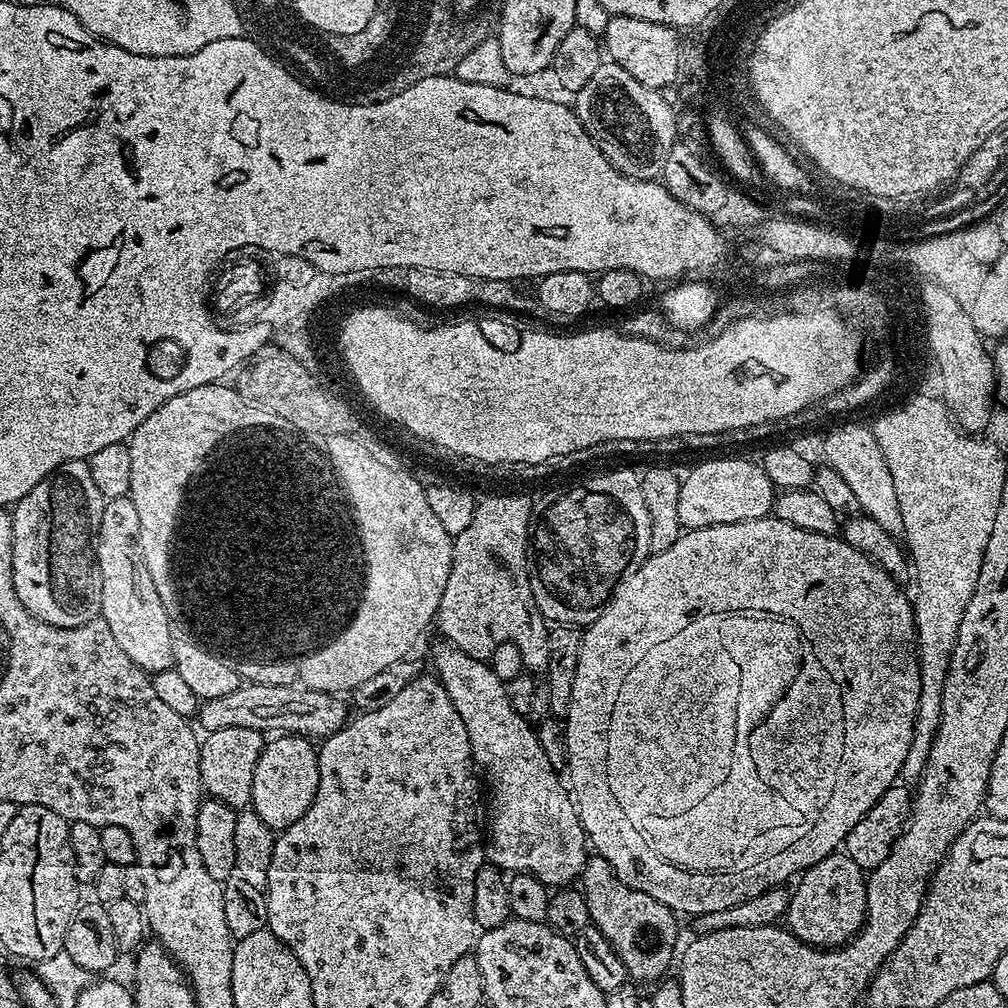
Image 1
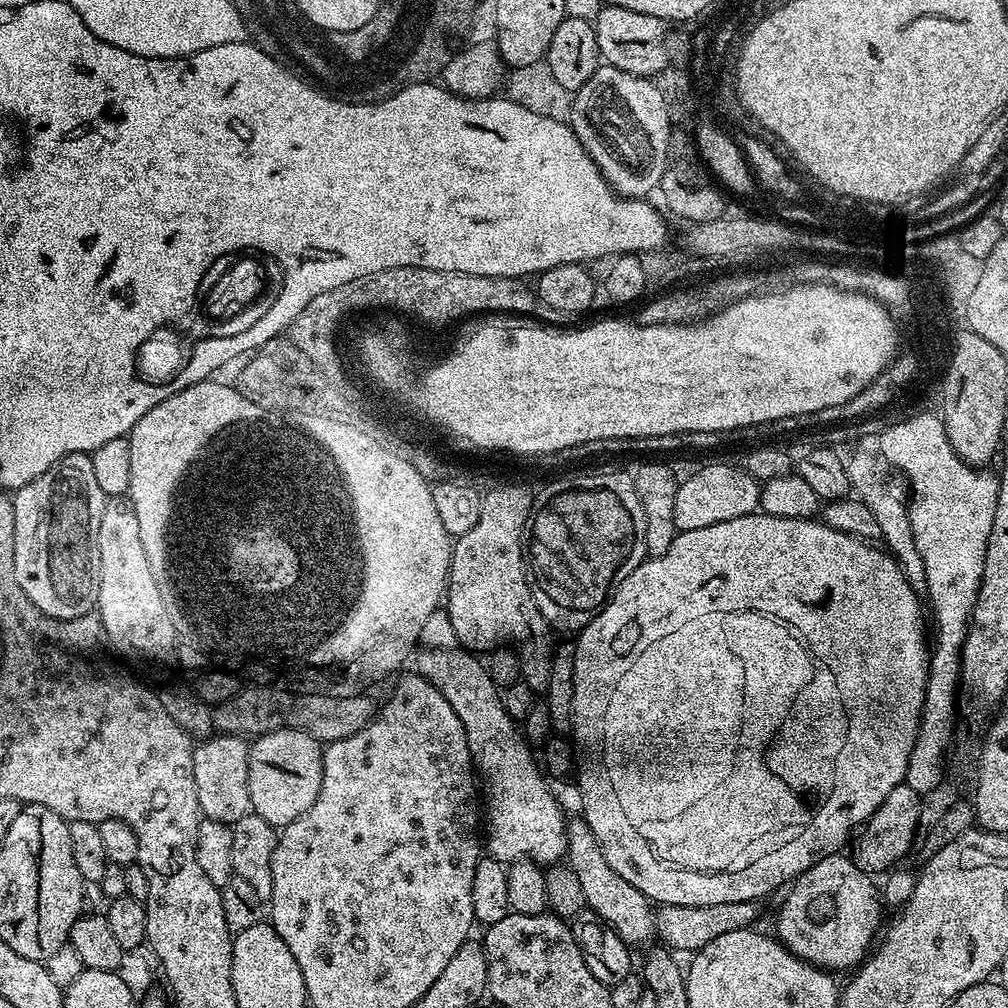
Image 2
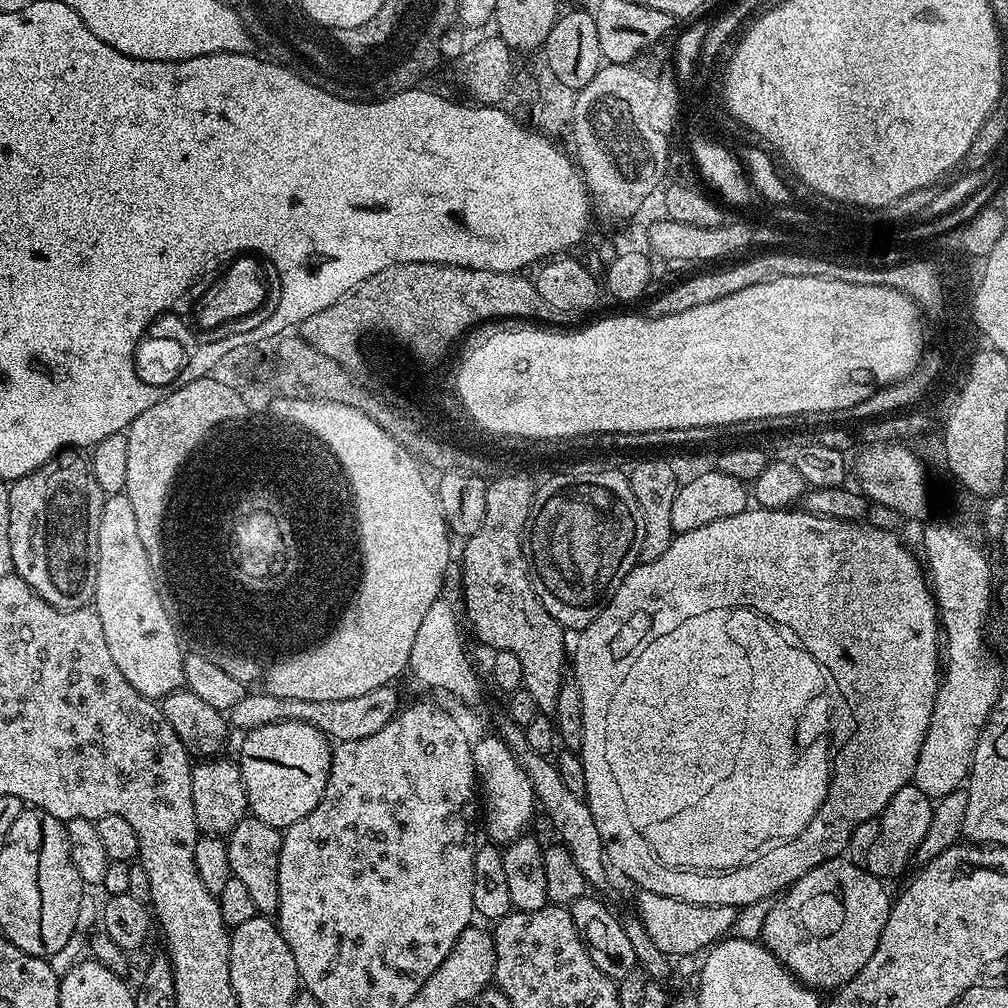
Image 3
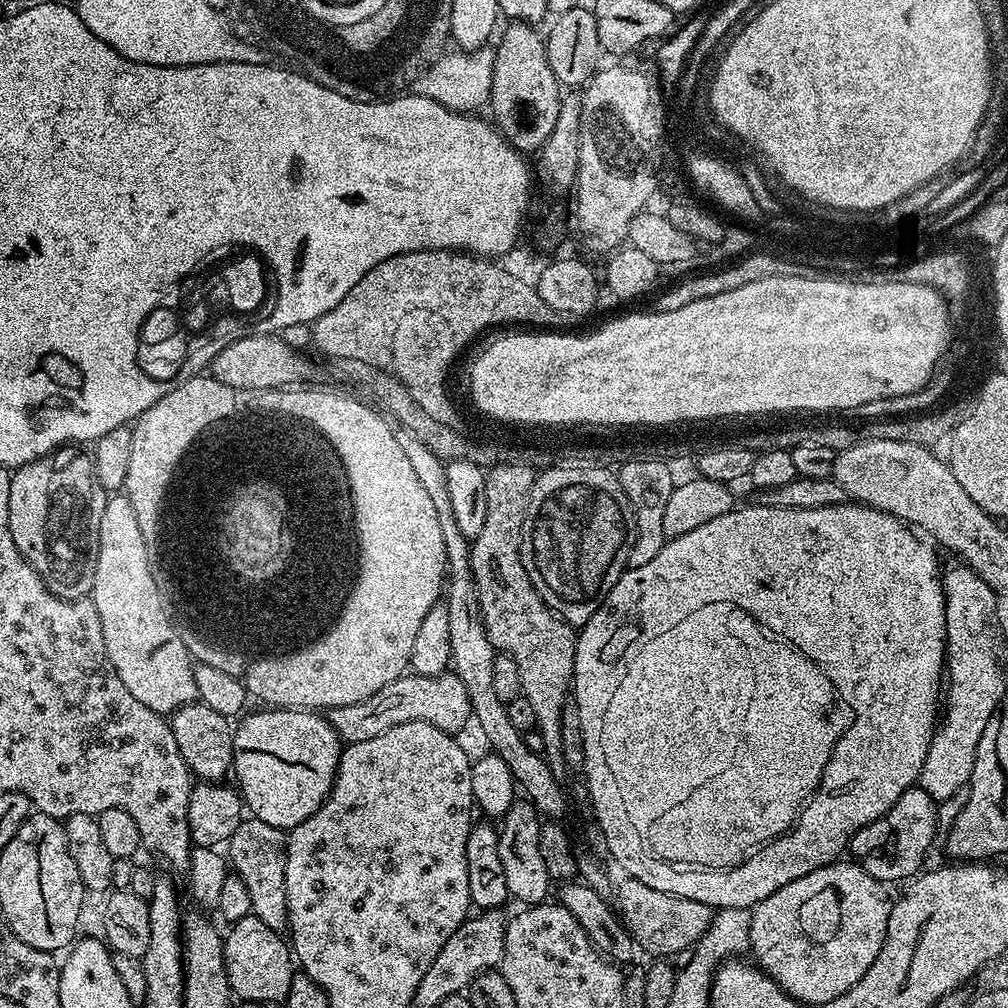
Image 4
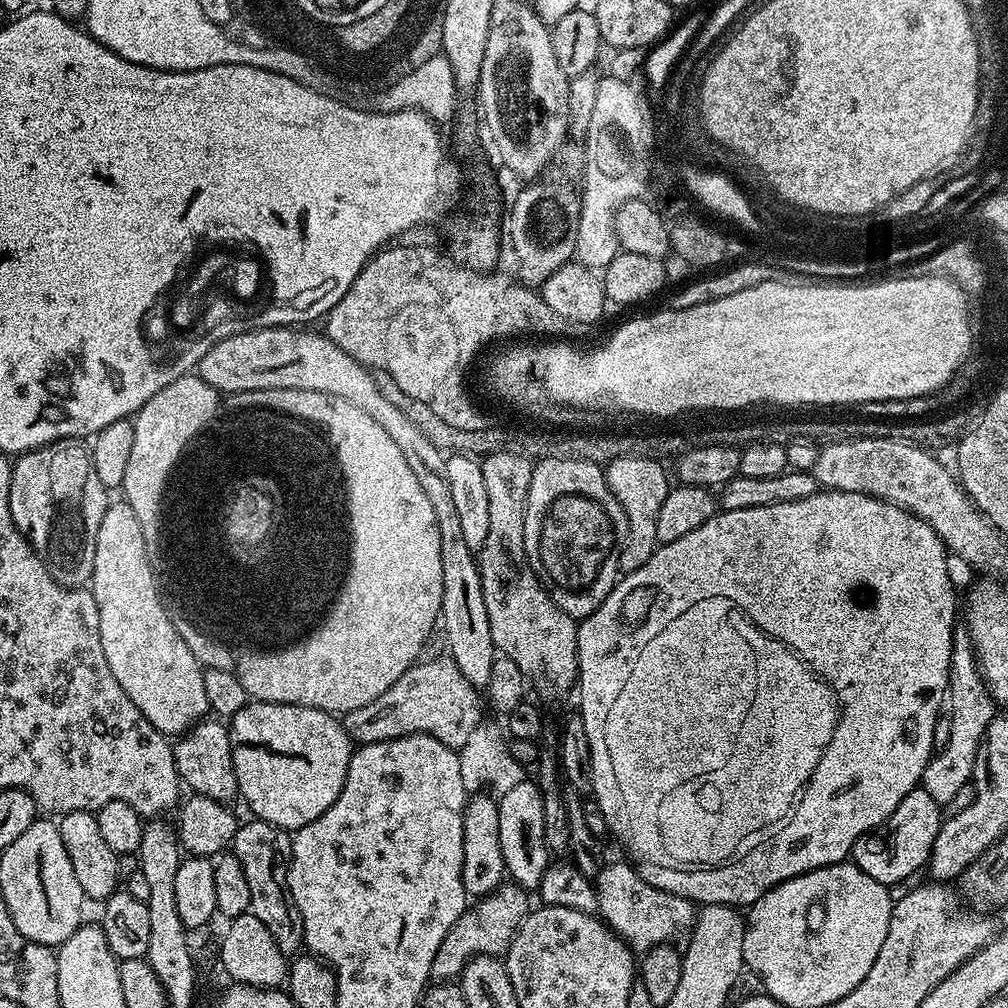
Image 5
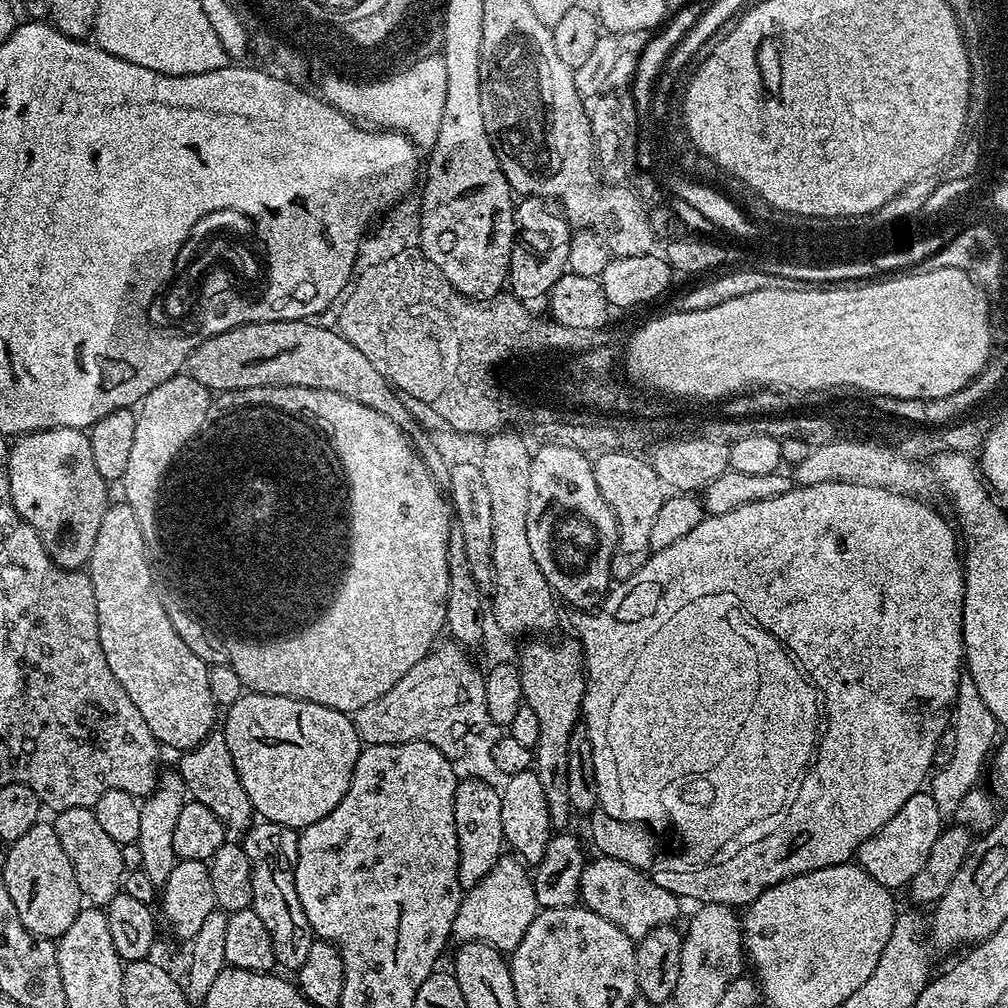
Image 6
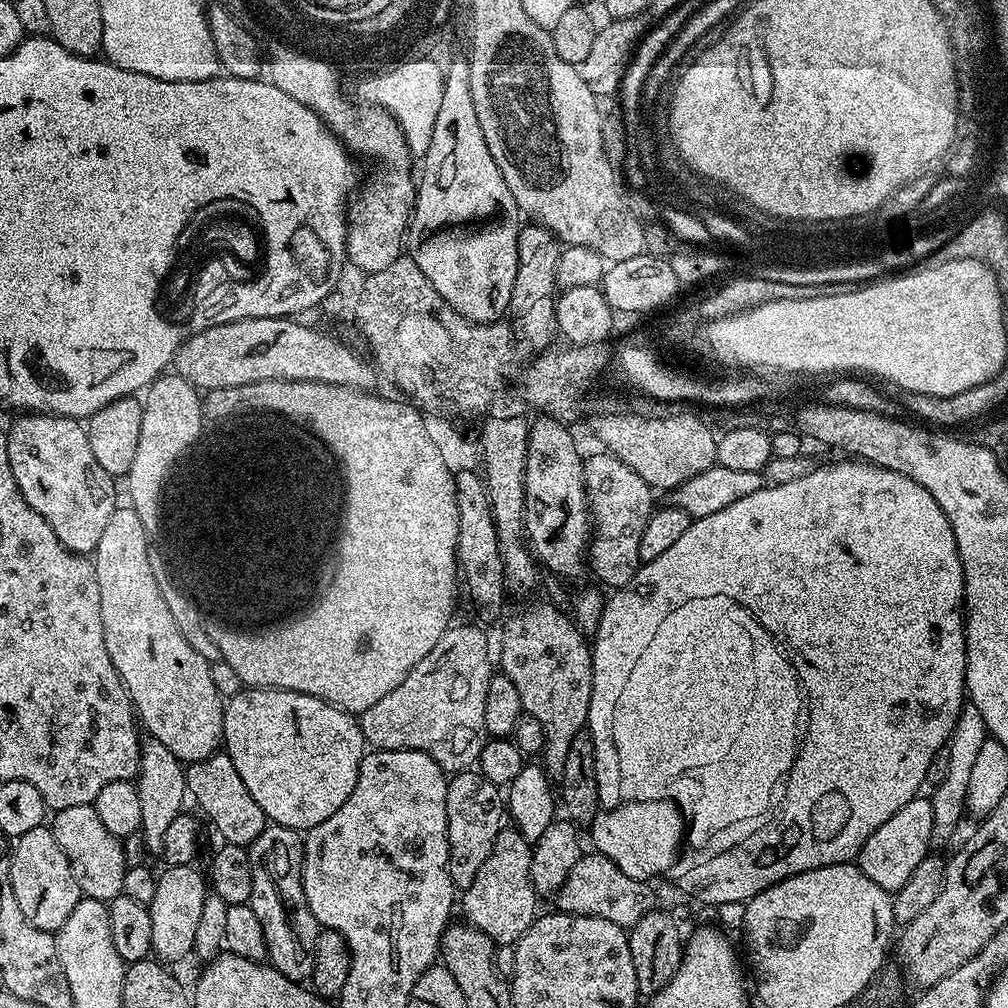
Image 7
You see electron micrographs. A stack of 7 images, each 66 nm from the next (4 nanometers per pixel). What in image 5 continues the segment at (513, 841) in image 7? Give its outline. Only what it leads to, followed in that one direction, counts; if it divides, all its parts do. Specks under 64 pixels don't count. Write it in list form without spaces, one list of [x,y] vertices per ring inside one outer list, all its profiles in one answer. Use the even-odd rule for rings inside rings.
[[[505,882],[488,896],[479,897],[475,903],[465,908],[458,922],[454,922],[454,926],[446,934],[446,938],[442,938],[438,954],[434,954],[431,979],[436,982],[455,981],[466,962],[470,962],[475,956],[503,957],[514,934],[530,911],[528,896],[529,893],[517,884]]]

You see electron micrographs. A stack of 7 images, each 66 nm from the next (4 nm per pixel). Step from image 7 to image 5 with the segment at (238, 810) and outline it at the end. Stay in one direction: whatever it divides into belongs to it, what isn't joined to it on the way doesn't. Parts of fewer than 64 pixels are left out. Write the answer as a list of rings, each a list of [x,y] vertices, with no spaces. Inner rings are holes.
[[[206,718],[189,728],[173,743],[175,768],[181,781],[195,795],[214,798],[220,803],[231,803],[239,795],[237,776],[234,774],[233,748],[229,727],[219,719]]]

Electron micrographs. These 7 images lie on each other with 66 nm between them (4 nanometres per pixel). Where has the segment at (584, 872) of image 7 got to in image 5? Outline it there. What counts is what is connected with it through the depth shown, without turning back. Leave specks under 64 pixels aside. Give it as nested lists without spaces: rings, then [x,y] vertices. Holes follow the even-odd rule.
[[[628,862],[605,863],[594,878],[599,915],[636,954],[643,954],[657,948],[659,944],[675,941],[675,936],[683,937],[695,924],[698,911],[697,905],[685,896],[670,894],[668,890],[658,890],[658,886],[651,879],[643,878]]]

